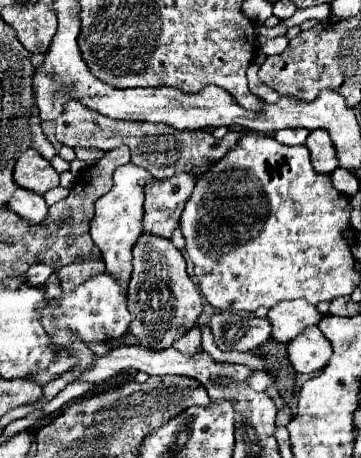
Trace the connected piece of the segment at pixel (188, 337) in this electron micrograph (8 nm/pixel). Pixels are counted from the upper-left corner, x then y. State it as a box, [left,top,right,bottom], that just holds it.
[173,326,201,356]

